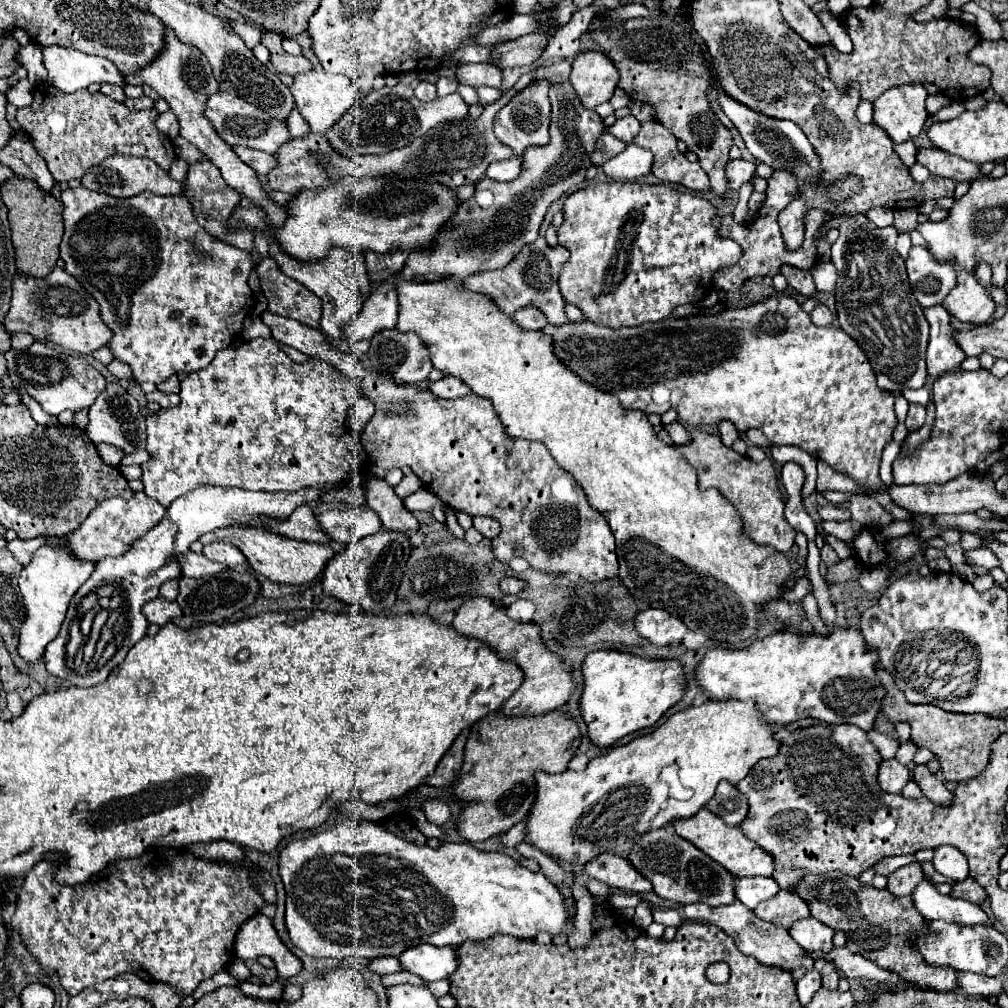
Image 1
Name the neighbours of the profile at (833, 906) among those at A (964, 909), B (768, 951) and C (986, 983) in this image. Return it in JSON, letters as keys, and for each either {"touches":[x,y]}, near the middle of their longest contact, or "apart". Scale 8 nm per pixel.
{"A":{"touches":[917,908]},"B":"apart","C":{"touches":[957,981]}}

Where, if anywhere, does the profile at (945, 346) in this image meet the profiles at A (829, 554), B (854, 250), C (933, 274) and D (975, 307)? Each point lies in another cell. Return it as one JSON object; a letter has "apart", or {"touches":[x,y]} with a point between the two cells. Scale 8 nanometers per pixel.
{"A":"apart","B":{"touches":[927,343]},"C":{"touches":[932,306]},"D":{"touches":[946,309]}}

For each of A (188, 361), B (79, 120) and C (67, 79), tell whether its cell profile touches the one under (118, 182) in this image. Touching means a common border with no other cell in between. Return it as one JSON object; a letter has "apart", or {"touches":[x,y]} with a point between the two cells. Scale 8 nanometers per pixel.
{"A":{"touches":[132,196]},"B":{"touches":[126,155]},"C":"apart"}

